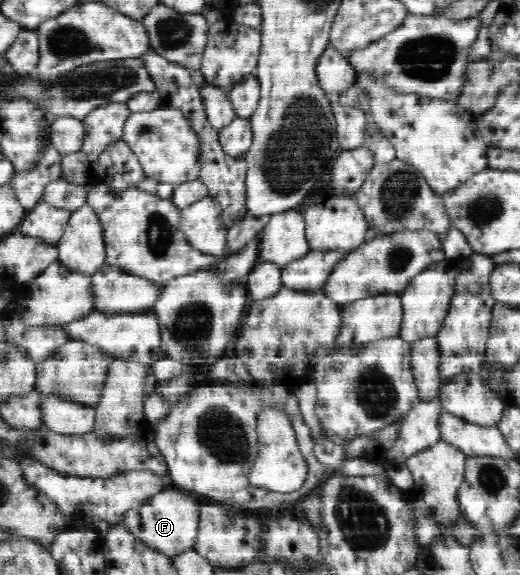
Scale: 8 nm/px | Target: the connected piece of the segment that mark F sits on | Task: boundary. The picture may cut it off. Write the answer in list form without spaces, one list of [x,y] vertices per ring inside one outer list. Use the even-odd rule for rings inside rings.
[[[169,487],[162,489],[142,503],[142,506],[128,510],[122,518],[122,526],[137,540],[156,549],[167,557],[175,557],[182,554],[195,545],[199,529],[199,510],[201,504],[190,497],[189,492]]]

